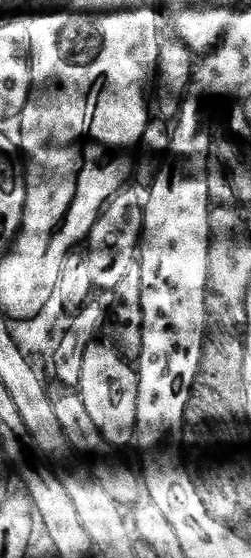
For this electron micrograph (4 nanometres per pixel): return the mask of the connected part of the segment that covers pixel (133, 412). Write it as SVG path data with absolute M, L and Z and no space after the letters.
M94 342L87 346L87 354L83 358L83 378L79 378L77 388L83 398L83 406L87 406L99 434L103 434L109 447L120 450L129 443L132 445L137 435L139 414L137 368L130 361L124 360L112 344Z

